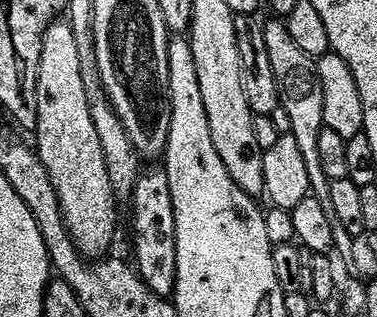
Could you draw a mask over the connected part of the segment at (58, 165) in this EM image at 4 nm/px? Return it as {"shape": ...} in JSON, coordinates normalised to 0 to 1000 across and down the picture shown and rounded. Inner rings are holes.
{"shape":[[[138,66],[125,76],[114,104],[111,164],[103,167],[98,252],[93,256],[93,331],[101,338],[98,451],[93,473],[103,508],[114,508],[114,533],[125,533],[125,558],[135,558],[135,584],[146,596],[146,621],[156,621],[156,659],[167,672],[167,697],[183,726],[188,760],[207,795],[228,811],[268,811],[300,767],[310,741],[310,640],[300,631],[305,580],[284,565],[281,511],[273,508],[271,461],[263,457],[260,423],[252,420],[249,385],[241,382],[231,331],[228,284],[220,281],[218,233],[210,218],[207,148],[180,66]]]}

